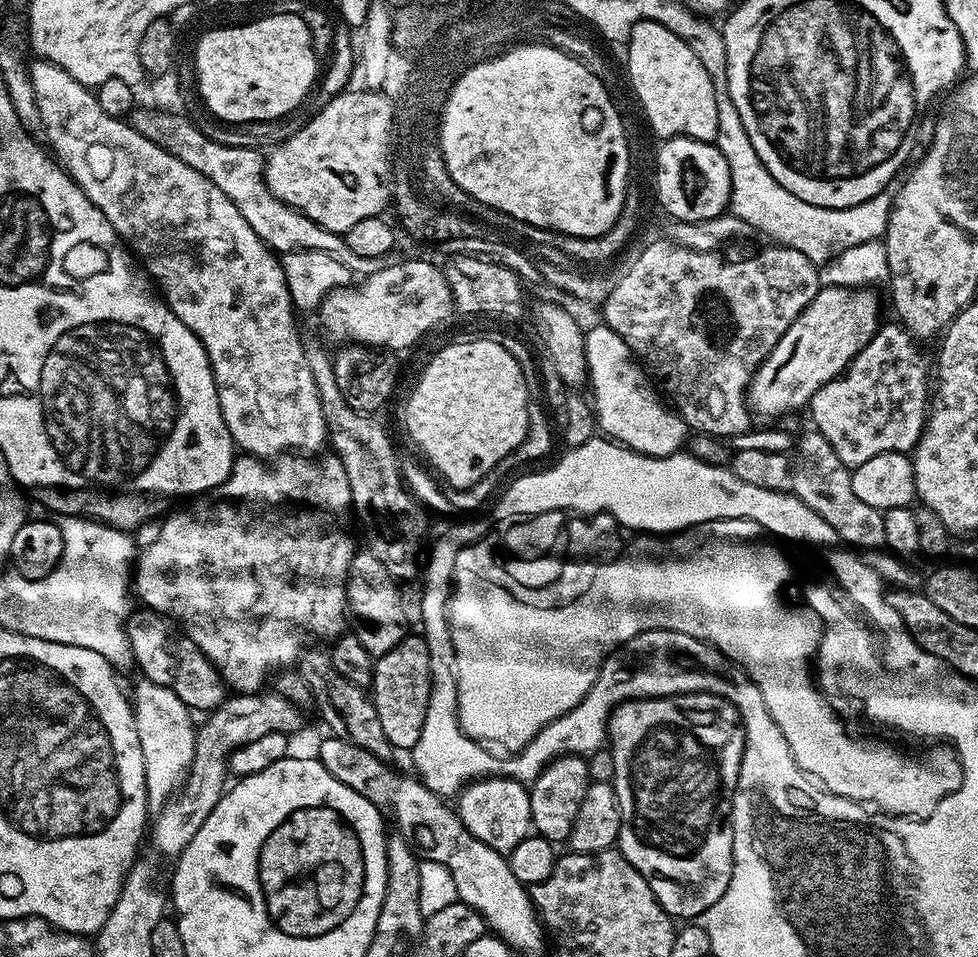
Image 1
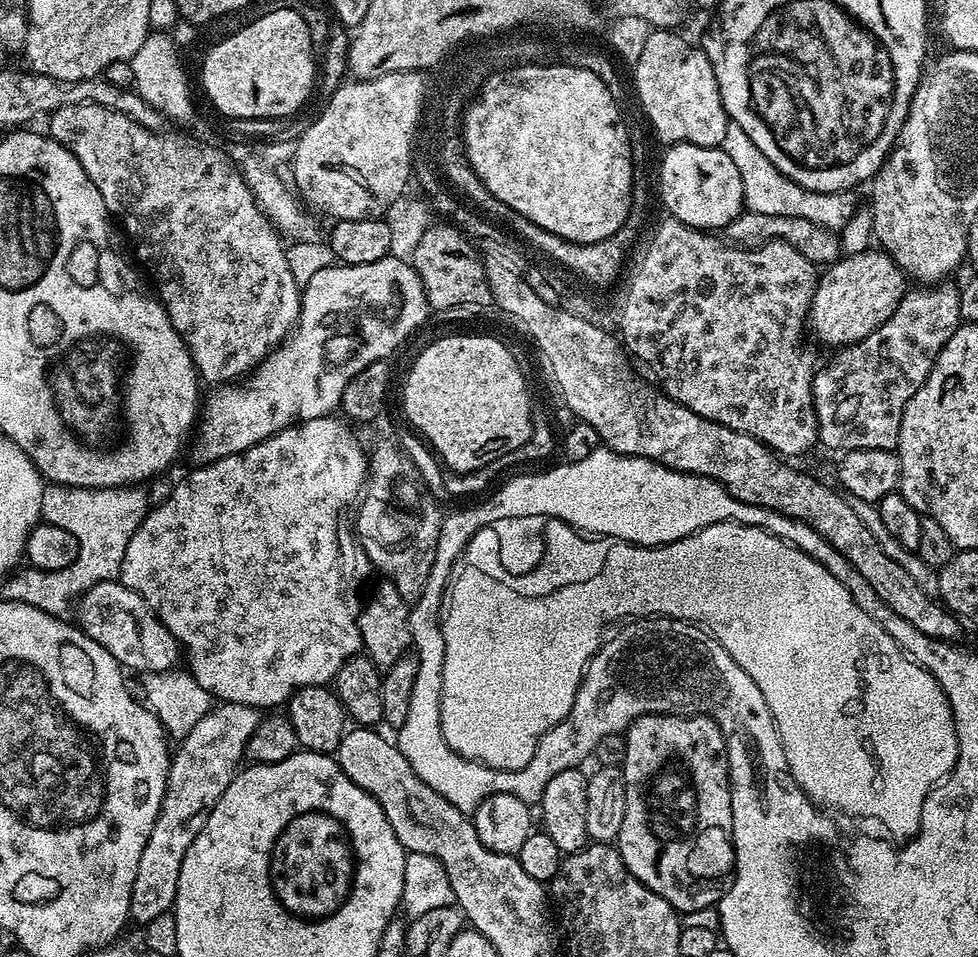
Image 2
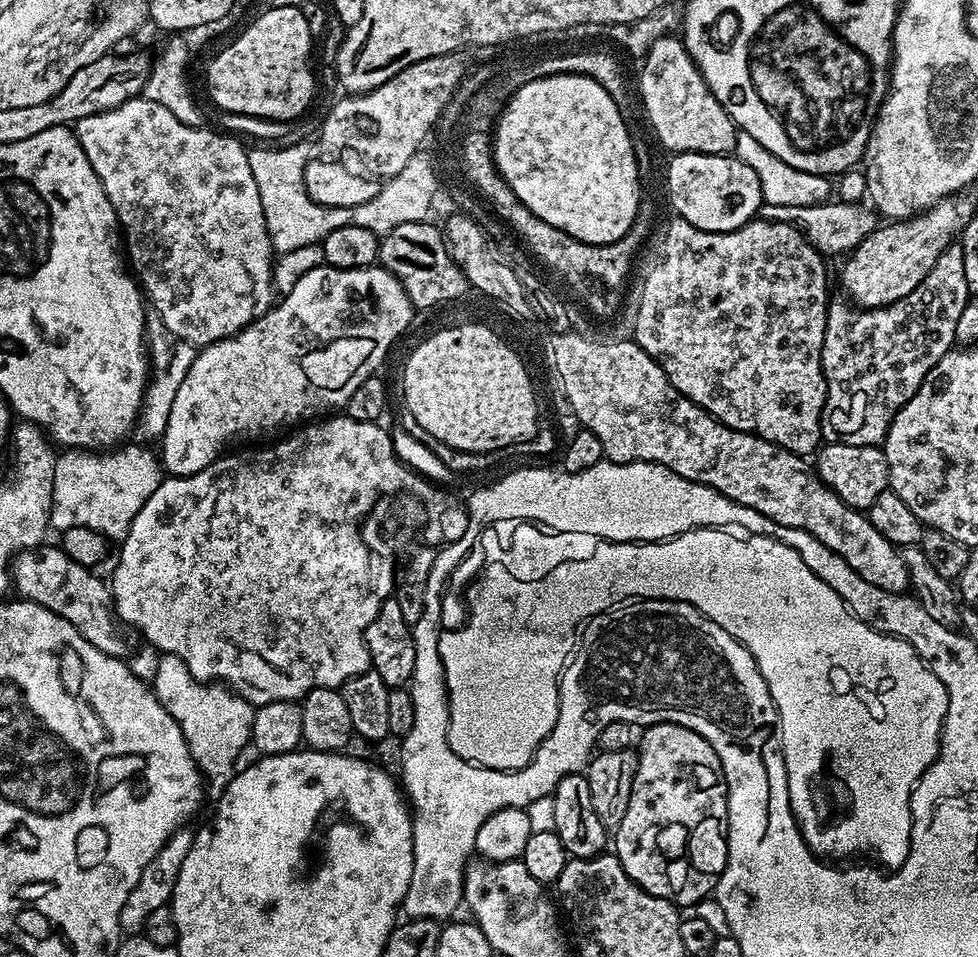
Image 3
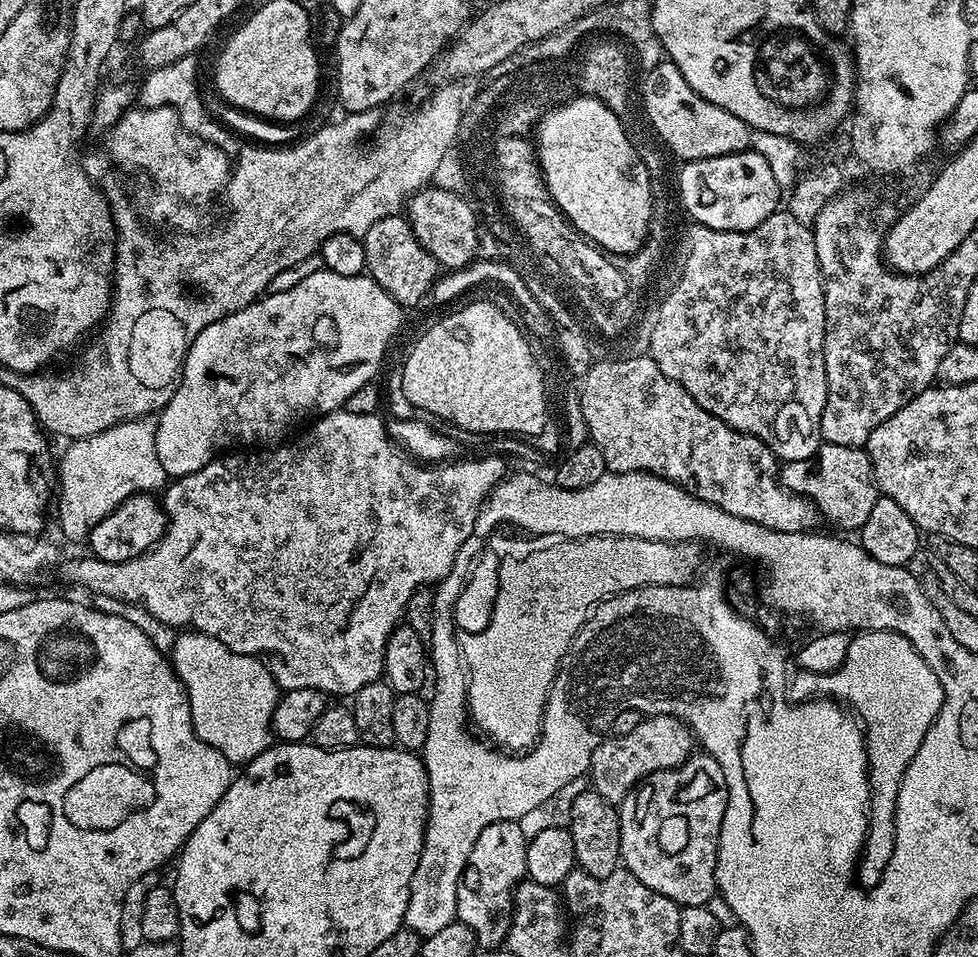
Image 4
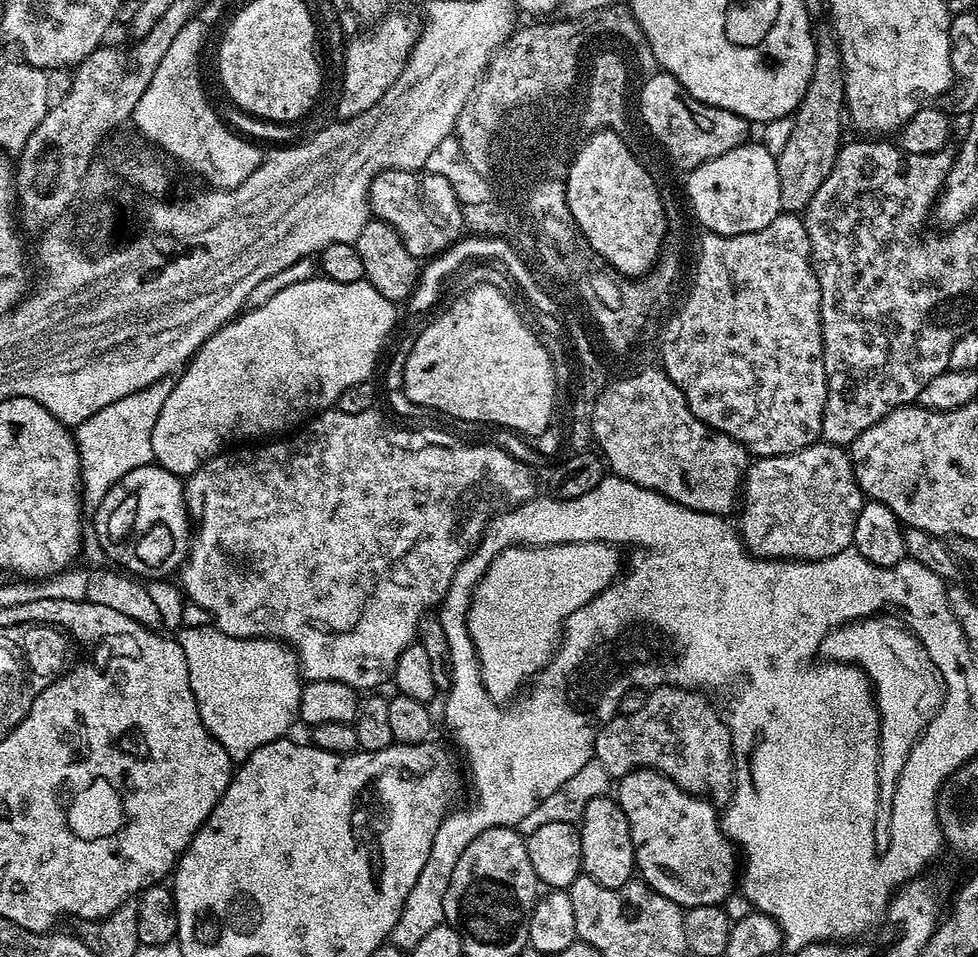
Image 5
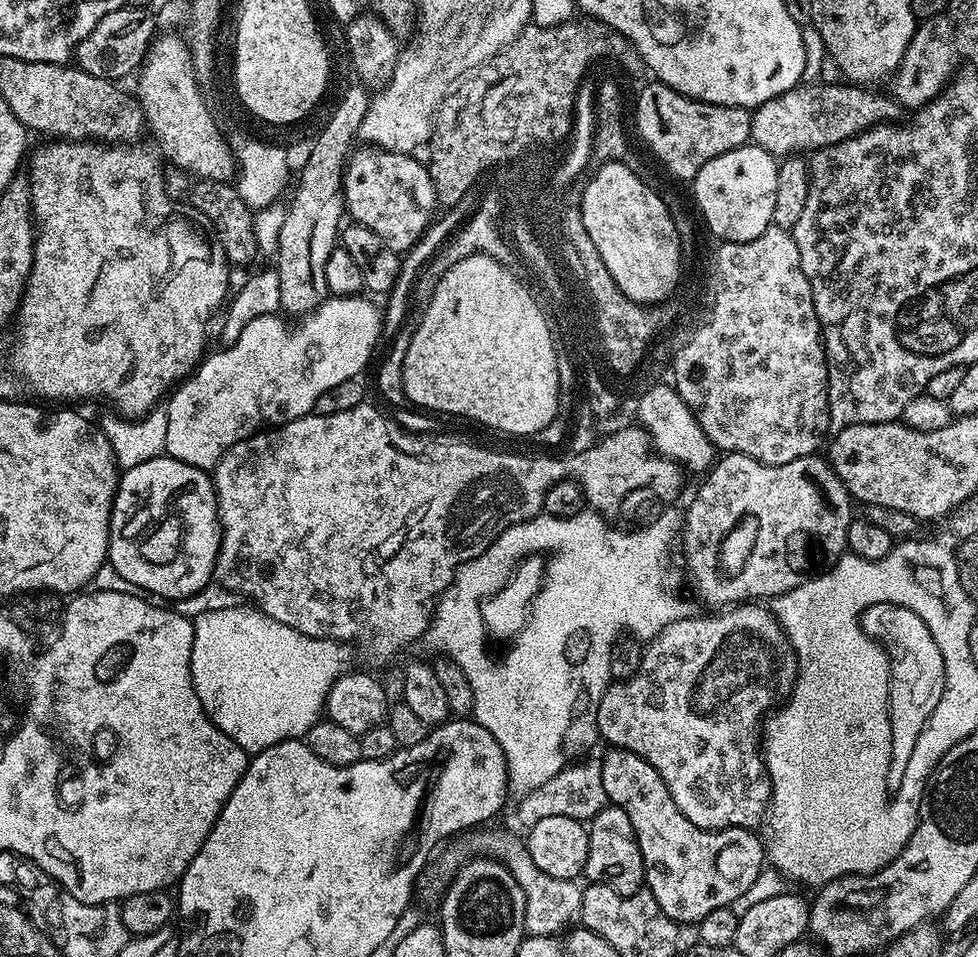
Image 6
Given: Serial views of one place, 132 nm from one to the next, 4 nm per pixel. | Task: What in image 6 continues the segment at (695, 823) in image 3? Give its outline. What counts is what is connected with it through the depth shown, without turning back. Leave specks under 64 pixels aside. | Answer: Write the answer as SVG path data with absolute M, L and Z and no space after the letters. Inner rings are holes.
M609 747L608 753L600 760L602 770L602 786L606 786L609 801L620 808L630 818L634 826L634 834L638 838L638 846L642 850L644 859L644 882L647 891L654 894L658 906L677 925L695 925L710 910L718 910L731 906L738 898L738 894L746 894L748 887L754 883L754 878L762 871L766 864L766 844L763 839L756 837L755 831L746 828L699 828L674 806L674 798L670 798L670 790L666 782L638 754L627 752L625 748Z

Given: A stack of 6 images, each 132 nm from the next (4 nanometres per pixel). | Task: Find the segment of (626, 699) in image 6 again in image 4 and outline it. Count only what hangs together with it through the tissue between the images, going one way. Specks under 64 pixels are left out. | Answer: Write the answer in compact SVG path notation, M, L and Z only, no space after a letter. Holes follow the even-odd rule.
M645 715L638 726L630 730L630 734L609 735L607 739L596 744L594 754L588 761L587 775L590 777L591 791L617 806L645 776L661 772L664 768L676 768L679 764L685 764L694 752L694 733L676 716Z

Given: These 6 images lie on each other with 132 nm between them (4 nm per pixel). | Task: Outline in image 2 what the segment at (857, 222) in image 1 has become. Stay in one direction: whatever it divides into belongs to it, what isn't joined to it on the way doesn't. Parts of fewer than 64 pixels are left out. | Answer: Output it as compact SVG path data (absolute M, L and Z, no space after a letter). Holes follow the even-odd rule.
M729 123L726 130L726 138L722 145L724 152L738 166L738 174L742 174L742 190L747 211L758 214L772 214L793 216L794 218L808 219L812 223L829 230L839 230L849 220L858 207L856 192L806 192L802 186L798 186L789 176L783 176L779 170L746 138L746 130L742 126Z

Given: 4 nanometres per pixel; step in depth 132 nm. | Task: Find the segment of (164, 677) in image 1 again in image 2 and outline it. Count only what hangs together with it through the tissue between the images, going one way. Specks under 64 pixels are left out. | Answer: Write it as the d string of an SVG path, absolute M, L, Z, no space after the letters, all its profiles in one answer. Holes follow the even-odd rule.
M103 580L80 597L79 608L78 627L80 631L86 633L94 642L98 642L98 646L105 648L116 659L116 663L125 669L133 668L136 672L159 674L173 671L179 665L176 664L179 660L181 663L181 645L172 637L170 630L166 630L166 626L161 624L159 618L152 613L152 607L137 592L130 590L126 585L116 580Z

